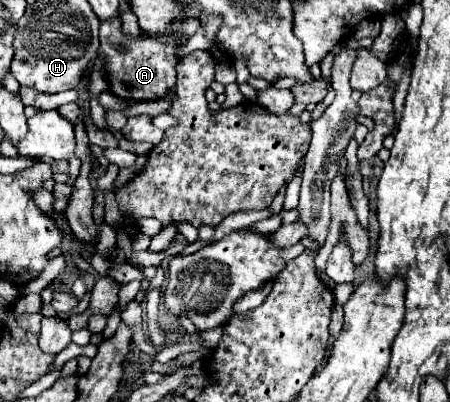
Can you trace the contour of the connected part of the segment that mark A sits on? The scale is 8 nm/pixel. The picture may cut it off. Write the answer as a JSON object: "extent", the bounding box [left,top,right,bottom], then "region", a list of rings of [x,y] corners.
{"extent":[99,17,177,99],"region":[[[119,17],[101,23],[101,47],[99,55],[105,57],[111,93],[121,99],[161,99],[175,85],[175,49],[177,45],[163,43],[159,39],[131,39],[121,33]]]}

